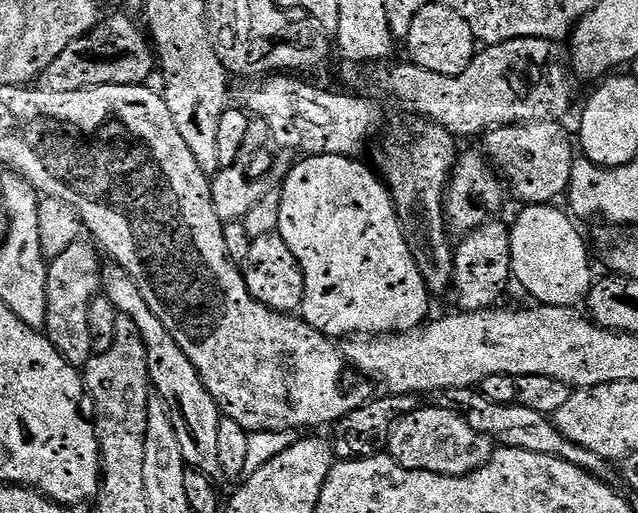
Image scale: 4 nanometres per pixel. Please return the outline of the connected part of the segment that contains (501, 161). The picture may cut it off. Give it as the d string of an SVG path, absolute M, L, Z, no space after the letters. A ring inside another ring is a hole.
M540 120L536 124L509 124L507 128L492 128L485 133L486 155L496 165L513 195L515 192L523 200L523 205L549 205L557 201L554 200L557 196L567 195L576 159L576 144L571 133L569 136L562 126L556 120Z

